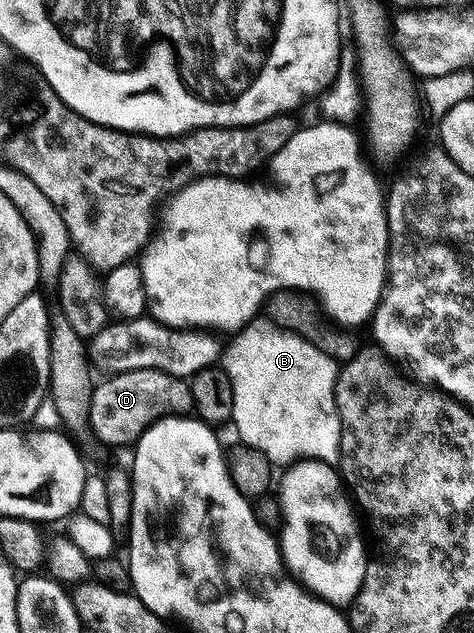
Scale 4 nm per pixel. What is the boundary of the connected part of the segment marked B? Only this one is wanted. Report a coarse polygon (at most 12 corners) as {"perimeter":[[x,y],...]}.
{"perimeter":[[270,318],[228,340],[238,439],[334,465],[336,361]]}

